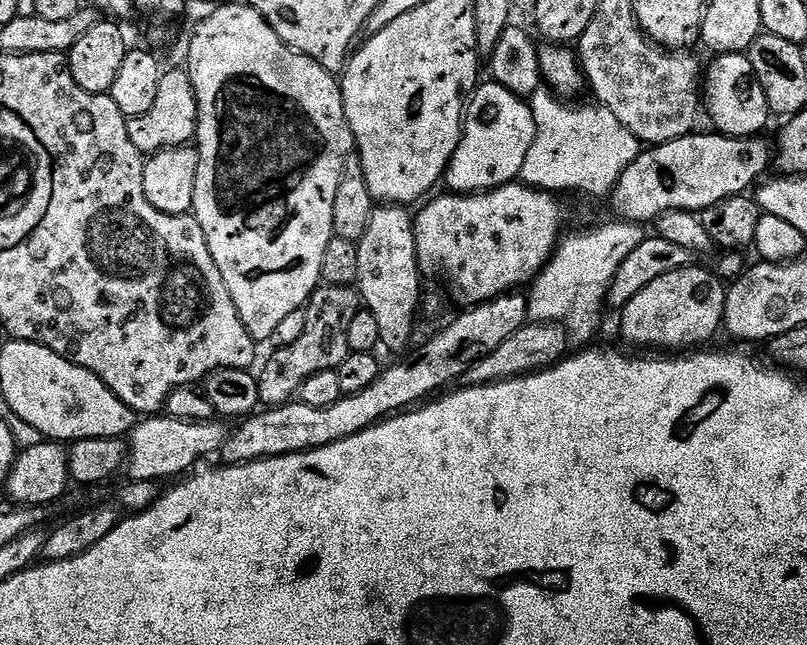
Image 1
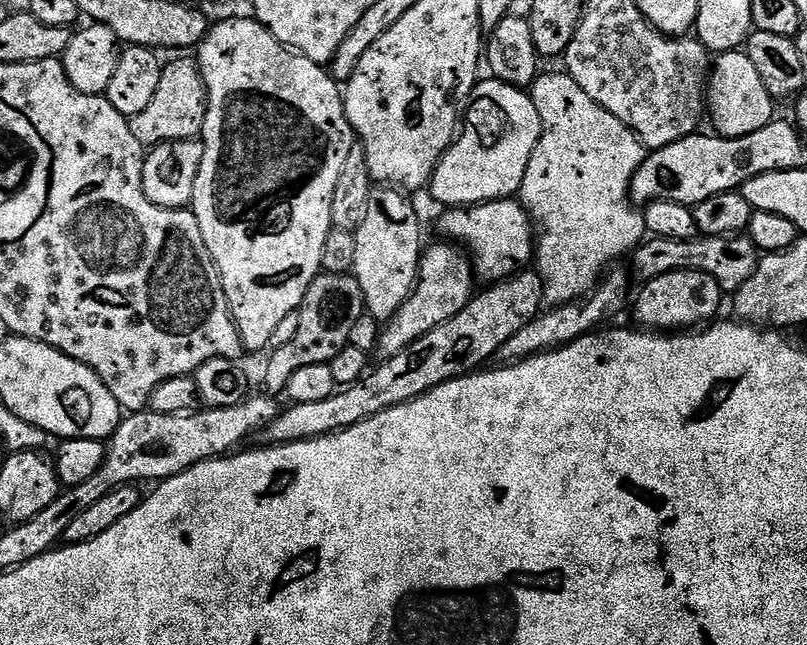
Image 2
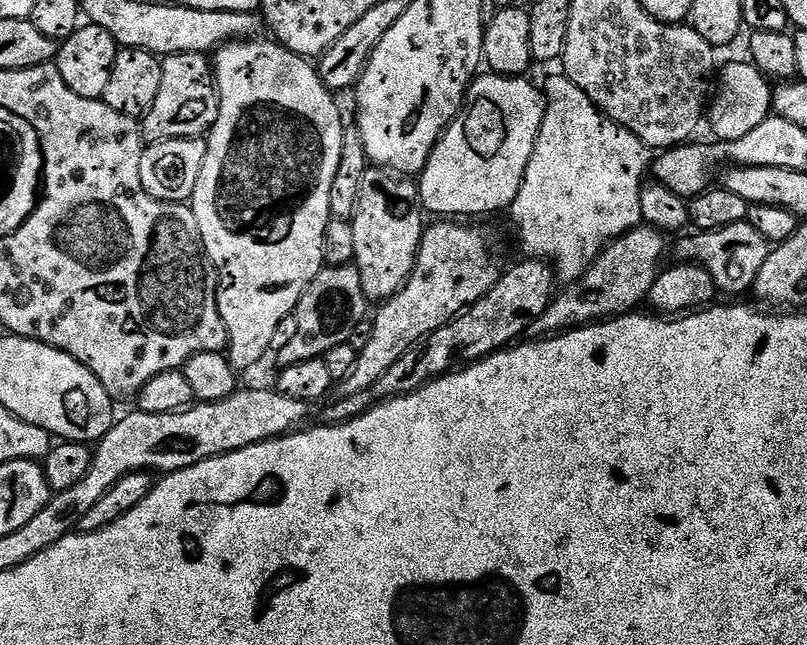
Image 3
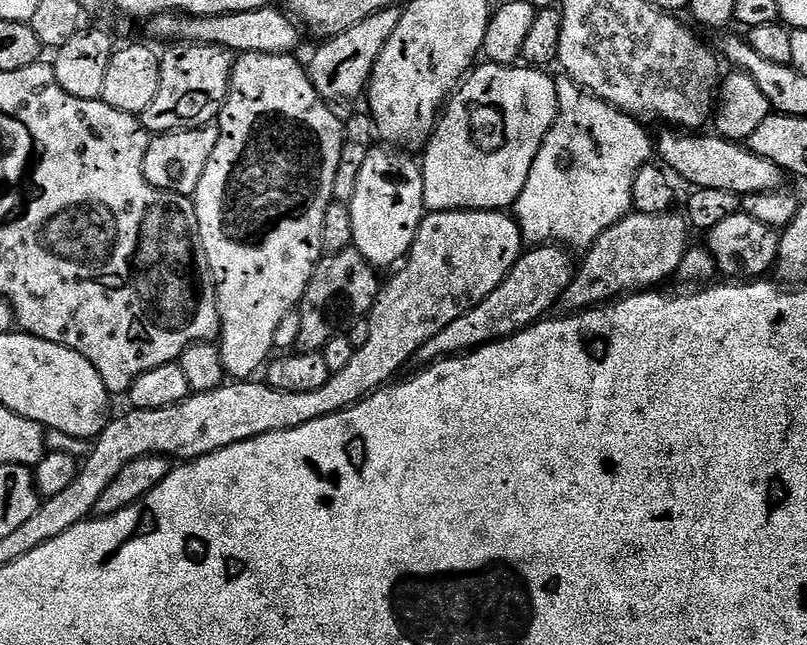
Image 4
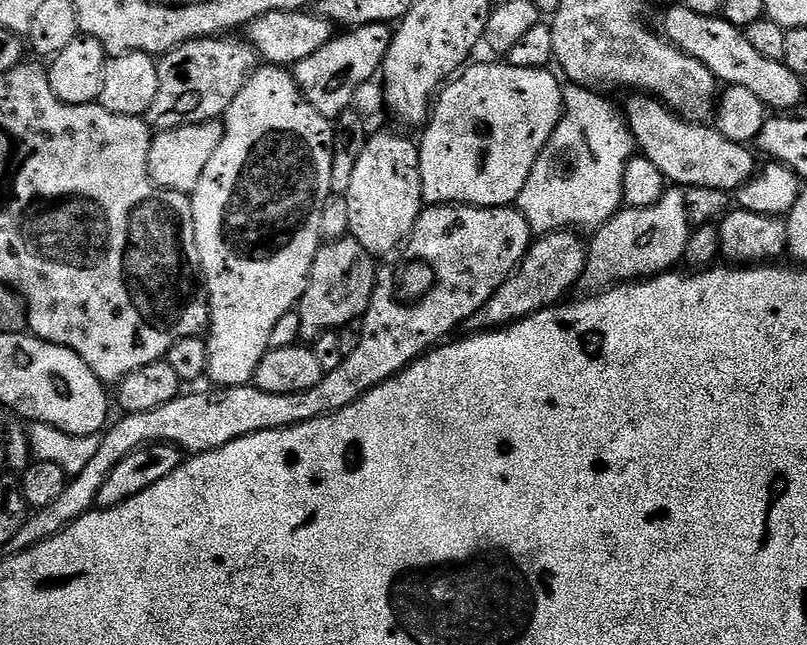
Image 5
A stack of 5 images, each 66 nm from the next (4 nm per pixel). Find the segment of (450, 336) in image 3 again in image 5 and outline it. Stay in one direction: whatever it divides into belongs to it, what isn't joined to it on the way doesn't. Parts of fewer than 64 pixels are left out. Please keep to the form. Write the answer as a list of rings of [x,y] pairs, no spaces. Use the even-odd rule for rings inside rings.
[[[561,230],[533,239],[524,260],[512,271],[510,278],[506,278],[506,282],[494,290],[490,302],[486,302],[478,314],[468,319],[467,331],[475,334],[499,330],[517,324],[519,320],[525,320],[543,308],[559,305],[567,297],[564,295],[579,285],[588,261],[588,244],[580,236],[583,235],[572,230]]]

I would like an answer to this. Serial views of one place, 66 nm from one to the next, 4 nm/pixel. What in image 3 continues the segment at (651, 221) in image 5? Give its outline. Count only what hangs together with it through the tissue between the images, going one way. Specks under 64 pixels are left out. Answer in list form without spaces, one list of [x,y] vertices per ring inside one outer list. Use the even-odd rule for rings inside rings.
[[[641,226],[630,230],[625,236],[613,240],[602,251],[599,258],[586,270],[582,279],[569,283],[568,288],[550,302],[550,306],[532,323],[530,332],[536,338],[551,338],[569,332],[572,328],[585,328],[613,316],[627,316],[647,301],[654,282],[659,278],[665,263],[664,251],[669,251],[665,233],[658,228]]]

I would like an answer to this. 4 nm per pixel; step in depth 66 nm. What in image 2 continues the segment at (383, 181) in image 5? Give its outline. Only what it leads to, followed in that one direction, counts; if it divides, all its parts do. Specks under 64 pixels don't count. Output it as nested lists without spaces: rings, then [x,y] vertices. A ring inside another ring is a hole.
[[[395,186],[373,187],[366,218],[355,231],[358,247],[351,275],[362,286],[367,315],[381,322],[392,320],[402,310],[420,273],[420,216],[404,196],[407,195]]]

